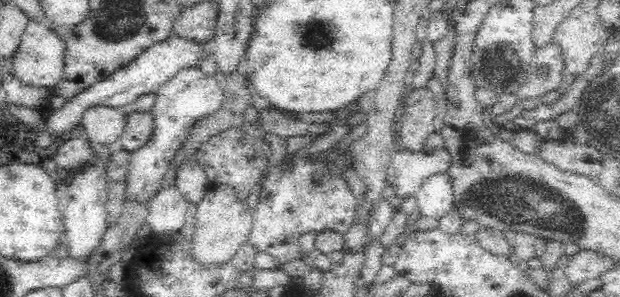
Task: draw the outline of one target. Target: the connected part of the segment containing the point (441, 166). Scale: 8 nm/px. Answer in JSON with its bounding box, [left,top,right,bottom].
[386,147,451,198]

